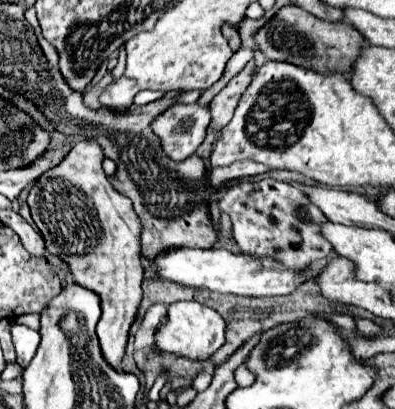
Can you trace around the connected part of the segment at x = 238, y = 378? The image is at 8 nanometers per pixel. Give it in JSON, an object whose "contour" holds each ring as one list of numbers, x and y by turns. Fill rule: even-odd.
{"contour":[[242,364,234,372,235,381,238,387,248,387,255,381,255,375]]}

